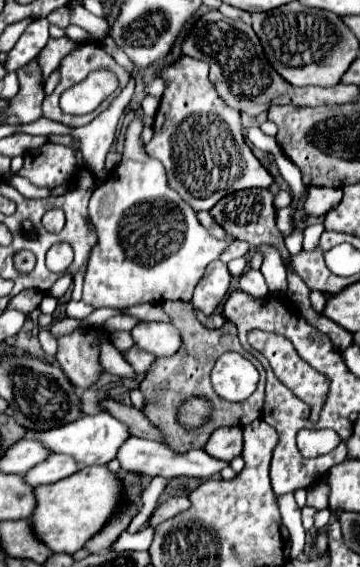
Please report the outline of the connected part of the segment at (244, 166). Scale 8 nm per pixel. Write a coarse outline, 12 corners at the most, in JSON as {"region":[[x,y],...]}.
{"region":[[182,57],[146,145],[168,185],[208,211],[272,175],[208,65]]}

